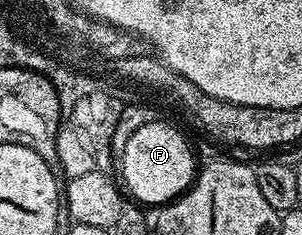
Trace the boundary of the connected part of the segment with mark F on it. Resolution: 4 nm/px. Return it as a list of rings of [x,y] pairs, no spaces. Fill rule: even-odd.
[[[157,121],[150,125],[142,125],[130,141],[126,141],[126,149],[118,157],[119,174],[124,174],[123,186],[128,186],[127,194],[133,195],[141,204],[156,203],[164,205],[184,194],[194,182],[198,171],[198,163],[192,160],[192,151],[180,131],[175,131],[168,123]]]

